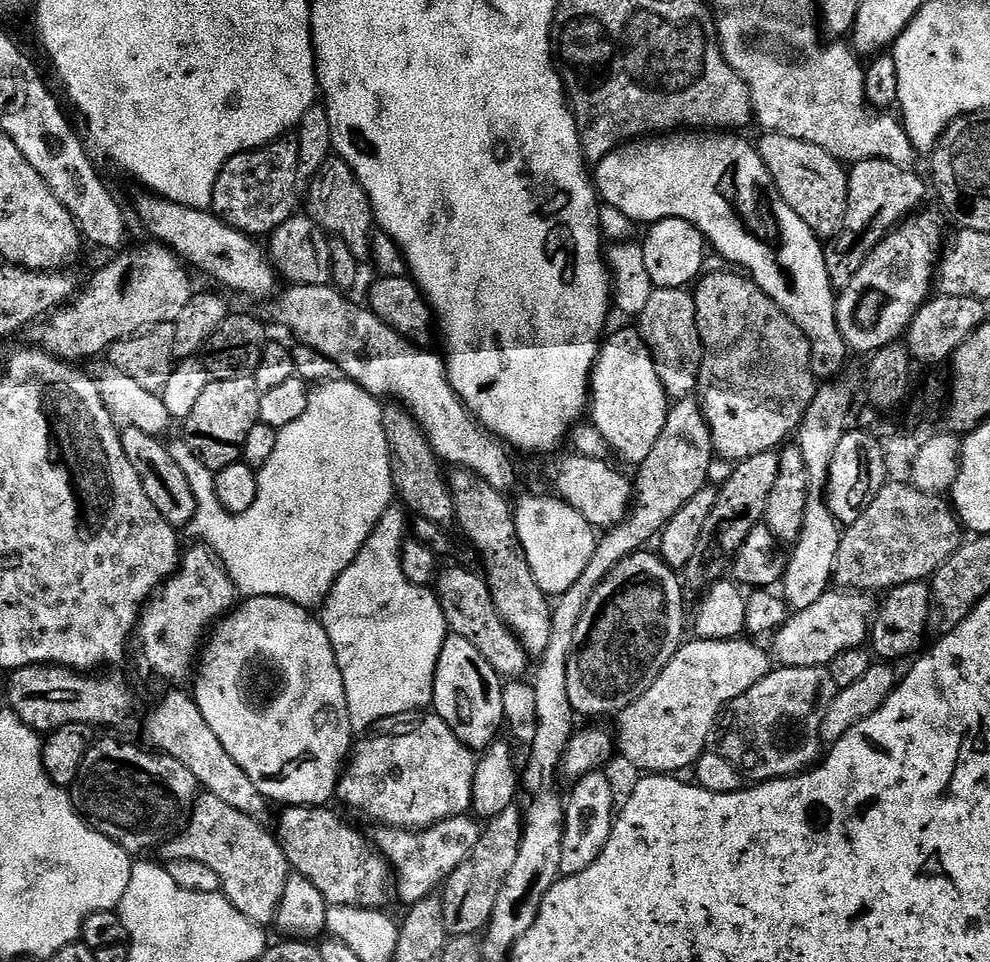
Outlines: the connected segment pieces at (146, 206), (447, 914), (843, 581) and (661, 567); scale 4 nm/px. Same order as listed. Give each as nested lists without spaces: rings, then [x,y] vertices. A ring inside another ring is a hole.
[[[155,194],[143,195],[136,200],[136,216],[140,219],[141,226],[152,235],[149,237],[155,243],[165,244],[185,265],[205,272],[210,279],[221,284],[221,289],[229,288],[230,291],[241,292],[244,296],[271,297],[277,291],[277,273],[267,257],[262,256],[253,237],[232,228],[211,210],[182,206],[163,200]]]
[[[516,804],[489,819],[481,829],[474,850],[464,859],[462,866],[455,868],[444,881],[440,900],[443,928],[449,937],[476,936],[485,931],[494,913],[494,902],[497,901],[499,887],[518,857],[523,823],[523,809]]]
[[[885,483],[875,489],[874,495],[864,505],[863,512],[857,521],[843,529],[838,546],[838,558],[834,580],[841,589],[859,592],[861,594],[883,593],[889,588],[897,588],[903,584],[924,582],[931,577],[954,554],[962,543],[961,525],[958,523],[953,509],[944,504],[939,495],[931,496],[918,491],[911,483]]]
[[[648,550],[633,552],[627,556],[622,562],[618,562],[618,566],[614,566],[614,570],[610,570],[610,574],[606,574],[606,578],[592,592],[592,596],[588,599],[588,605],[585,606],[581,620],[578,622],[576,630],[575,651],[568,661],[568,677],[566,678],[566,686],[568,687],[569,702],[573,713],[581,716],[608,716],[619,714],[634,703],[642,694],[646,694],[646,690],[650,690],[650,686],[658,678],[658,674],[670,662],[670,658],[674,658],[676,651],[680,649],[680,645],[685,643],[684,636],[684,596],[685,589],[682,587],[682,580],[673,569],[669,568],[659,555],[648,553]]]

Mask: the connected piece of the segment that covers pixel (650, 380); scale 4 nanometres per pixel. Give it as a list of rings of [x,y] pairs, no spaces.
[[[635,327],[620,328],[599,345],[590,377],[590,420],[609,443],[611,451],[624,460],[644,460],[662,426],[666,426],[670,397],[656,369],[652,352]]]

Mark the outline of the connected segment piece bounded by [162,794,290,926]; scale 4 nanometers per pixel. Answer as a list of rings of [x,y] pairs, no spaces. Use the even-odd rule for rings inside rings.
[[[200,794],[195,797],[190,808],[190,815],[182,831],[173,836],[163,845],[165,861],[189,859],[190,862],[200,862],[210,867],[218,874],[222,895],[234,905],[246,918],[255,924],[268,926],[277,919],[277,908],[286,890],[290,877],[290,865],[284,853],[284,844],[270,836],[257,821],[243,816],[238,810],[226,806],[222,798]]]

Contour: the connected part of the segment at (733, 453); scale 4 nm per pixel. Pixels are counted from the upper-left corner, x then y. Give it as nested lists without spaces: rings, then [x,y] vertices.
[[[737,273],[701,275],[692,292],[696,325],[704,346],[697,376],[698,402],[711,431],[715,455],[731,462],[777,449],[778,444],[799,427],[818,387],[818,377],[812,369],[812,344],[805,332],[751,278]]]

